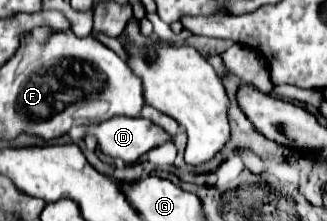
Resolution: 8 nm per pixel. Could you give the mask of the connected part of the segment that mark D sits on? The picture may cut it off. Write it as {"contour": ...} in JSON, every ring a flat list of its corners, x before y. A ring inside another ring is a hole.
{"contour":[[124,115,112,117,98,125,88,125,86,135,100,143,104,155,122,159,128,165,136,163,150,149,170,141,170,135,164,135,164,129,156,127,152,121]]}

